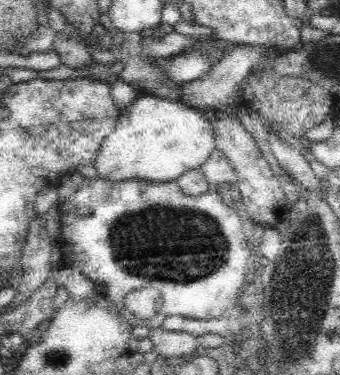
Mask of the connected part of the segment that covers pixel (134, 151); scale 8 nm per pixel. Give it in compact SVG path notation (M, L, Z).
M141 94L130 106L119 111L118 120L112 132L100 144L94 166L100 177L116 182L121 180L140 180L146 183L163 183L176 180L186 171L201 168L214 150L215 135L212 120L206 119L202 110L190 107L182 98L156 98Z

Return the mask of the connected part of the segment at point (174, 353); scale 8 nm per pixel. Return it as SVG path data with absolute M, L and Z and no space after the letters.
M160 327L152 329L149 338L152 340L153 350L163 358L184 358L198 348L196 337L188 332L173 332Z

